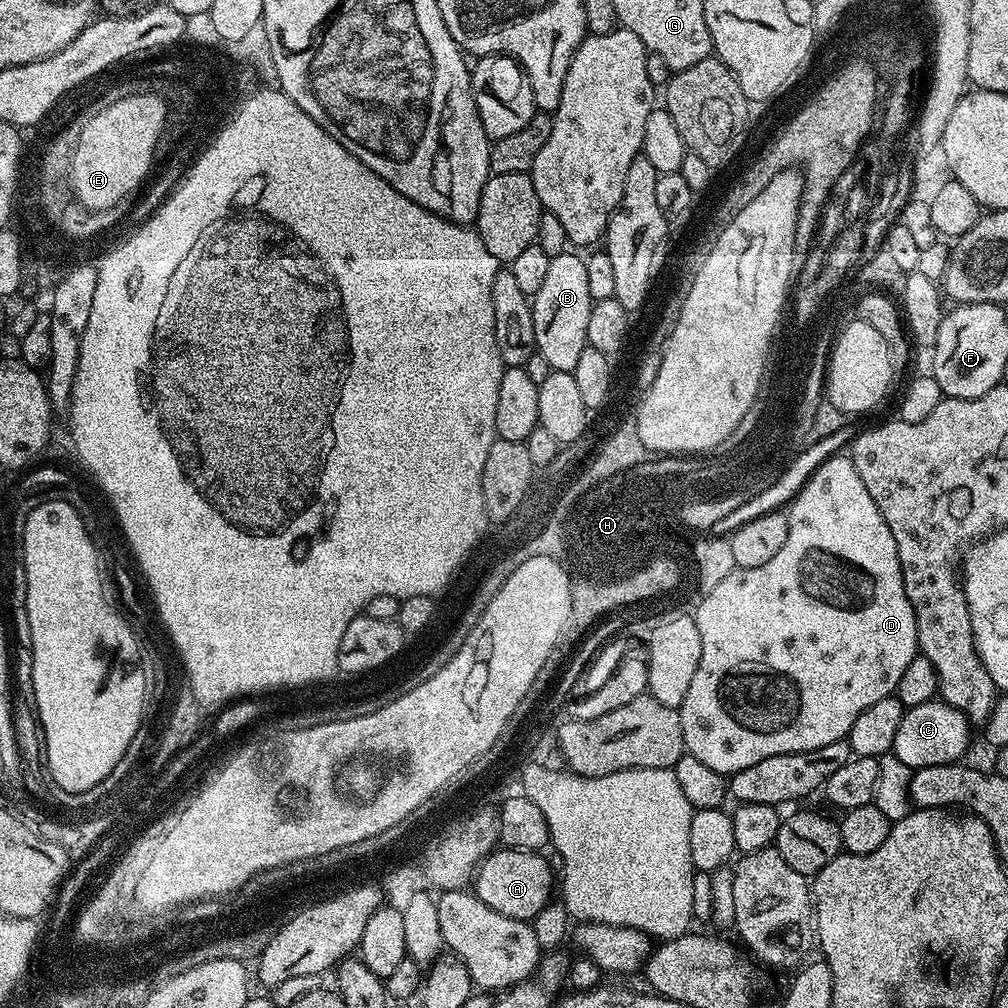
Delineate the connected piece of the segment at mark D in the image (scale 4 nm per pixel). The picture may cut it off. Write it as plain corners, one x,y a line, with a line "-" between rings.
837,454
822,461
787,505
786,511
788,533
782,550
778,550
778,554
774,554
774,558
770,558
770,562
763,566
737,568
735,572
726,574
726,578
722,578
722,582
718,582
718,586
706,594
694,612
698,638
702,638
702,658
698,658
698,670
694,670
694,678
690,678
690,690
686,690
686,698
678,709
682,718
684,747
687,755
698,758
698,762
710,766
710,770
725,774
746,770
746,766
754,766
754,762
762,762
762,758
770,758
774,754
809,752
818,750
818,746
830,746
830,742
845,739
862,710
874,706
874,702
882,702
882,698
897,691
906,666
918,655
916,615
910,606
910,598
906,598
894,534
890,534
890,526
886,526
878,506
874,506
874,498
870,498
862,478
858,478
858,470
854,470
851,458

